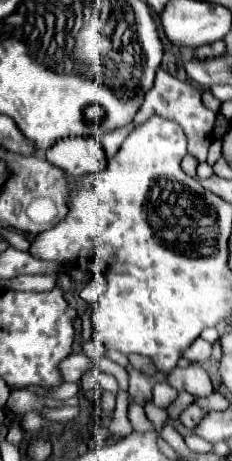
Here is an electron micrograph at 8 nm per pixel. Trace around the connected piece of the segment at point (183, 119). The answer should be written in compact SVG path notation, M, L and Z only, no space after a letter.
M158 69L154 87L146 93L146 99L144 99L140 111L136 113L134 121L132 121L130 125L120 127L120 129L116 129L116 131L112 131L112 133L106 133L106 135L102 137L102 147L104 147L106 155L112 157L112 155L120 149L122 141L132 133L132 129L134 129L136 125L142 125L144 121L148 121L148 117L152 117L152 115L160 115L160 117L164 117L164 119L174 119L178 125L182 125L182 129L184 129L184 133L186 133L186 137L188 137L188 153L192 153L200 163L206 161L208 147L210 147L212 141L214 141L212 129L214 129L214 119L216 119L216 115L202 105L202 91L200 91L200 89L192 87L192 85L186 83L186 81L180 81L180 79L172 77L170 73L166 73L166 71L162 71L162 69Z

